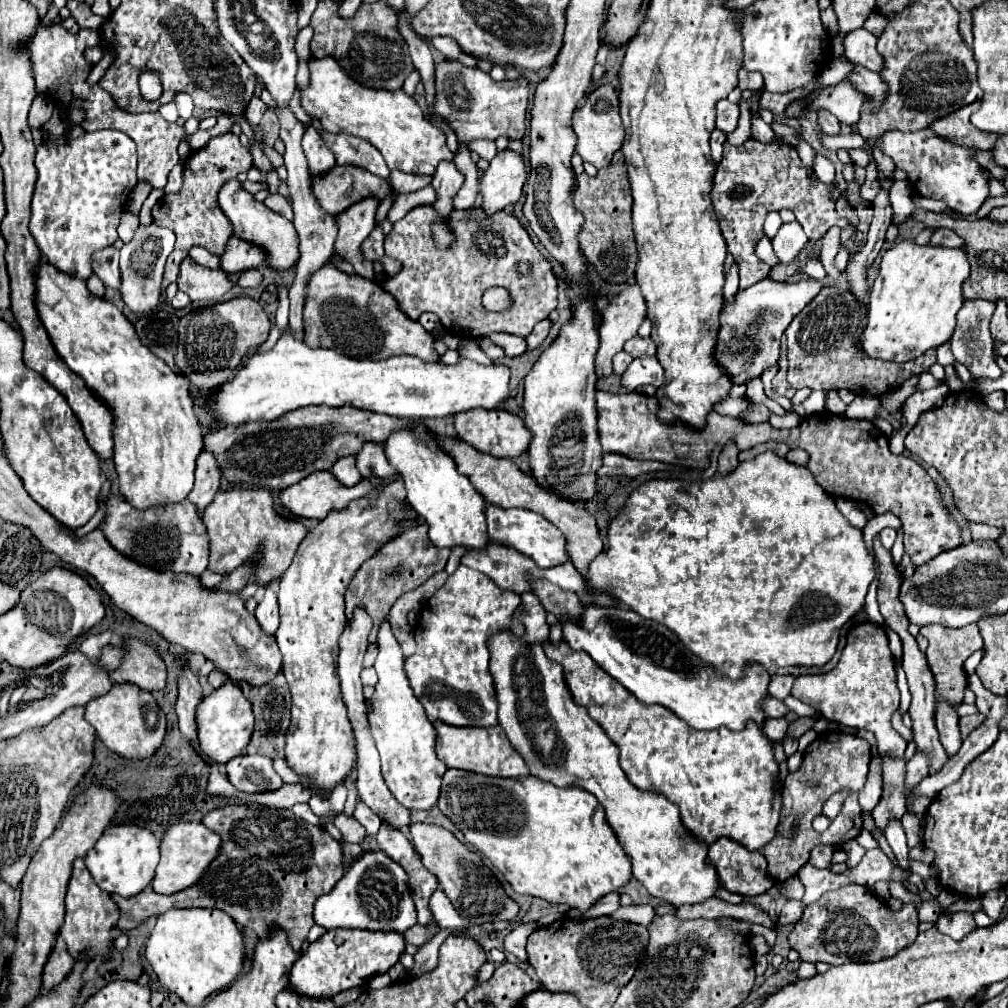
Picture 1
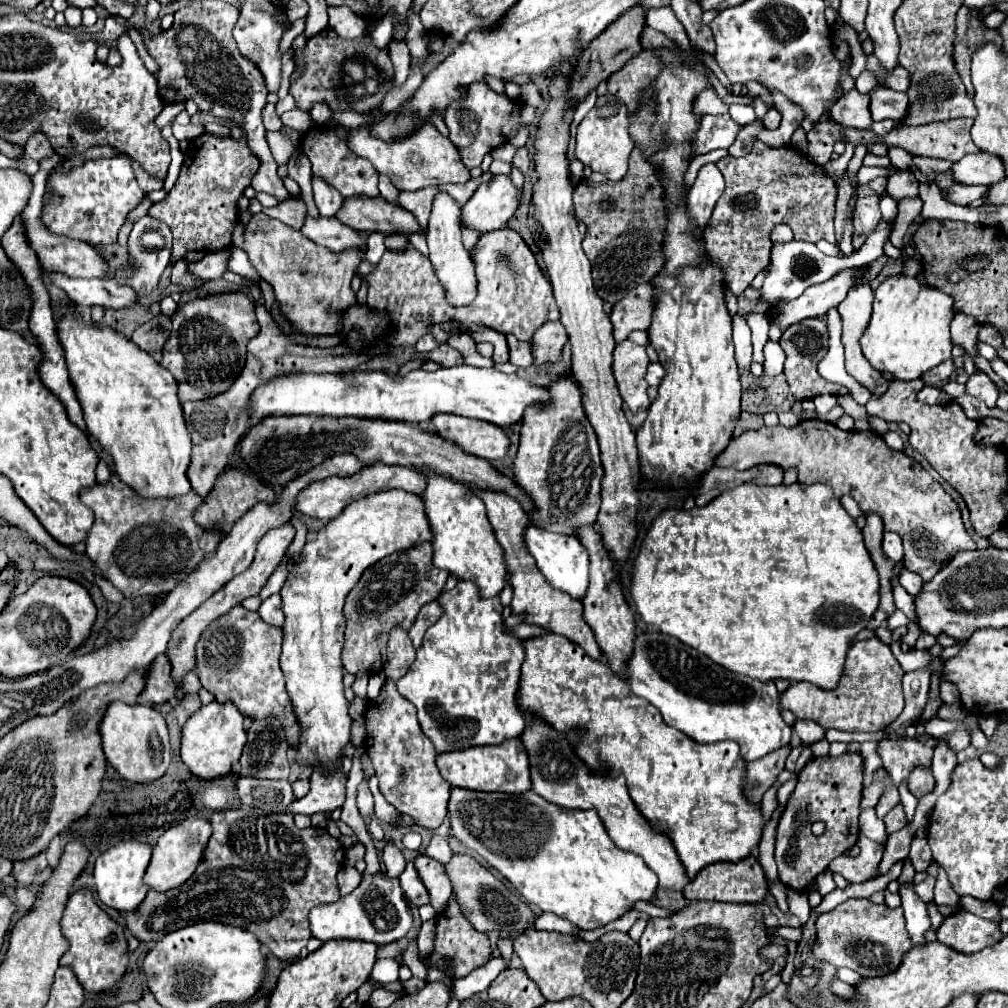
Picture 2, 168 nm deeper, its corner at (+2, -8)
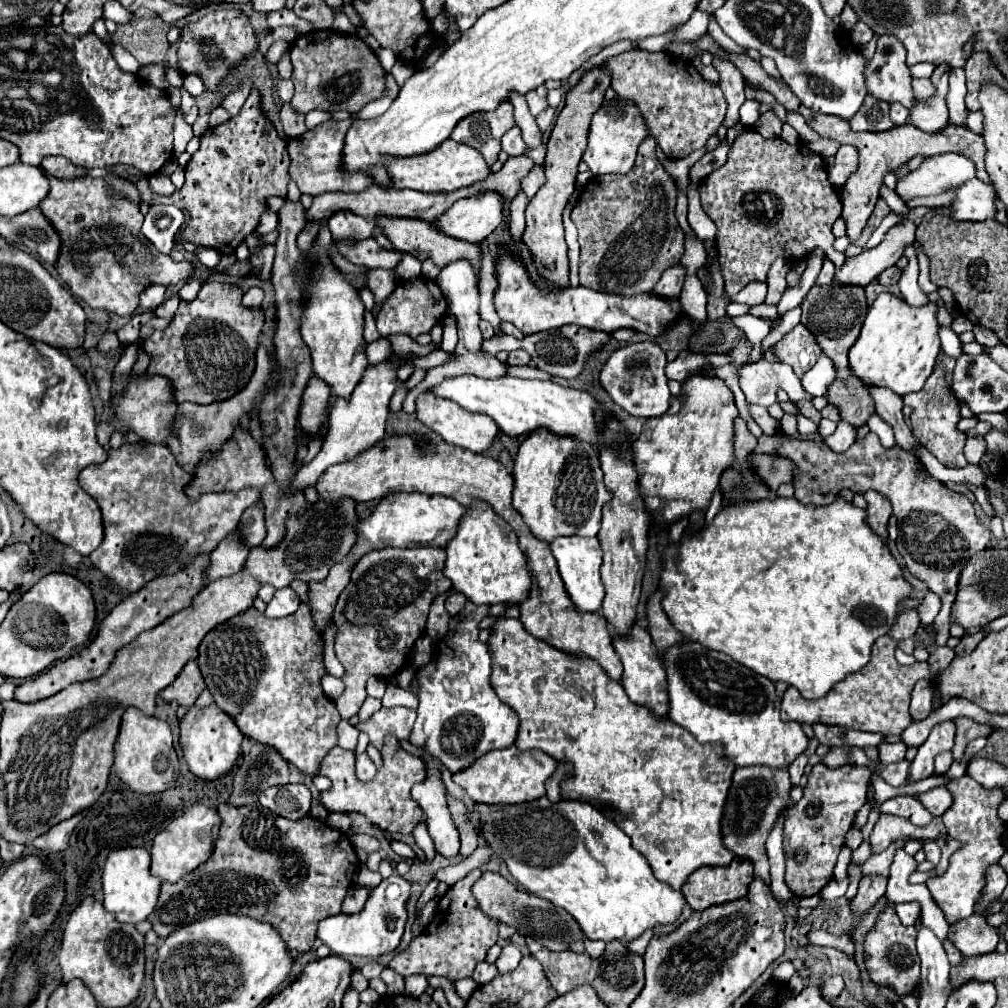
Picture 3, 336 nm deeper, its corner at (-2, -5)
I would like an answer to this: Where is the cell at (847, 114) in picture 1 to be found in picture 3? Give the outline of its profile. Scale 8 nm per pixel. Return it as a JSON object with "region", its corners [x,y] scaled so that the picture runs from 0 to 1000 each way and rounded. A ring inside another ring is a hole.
{"region":[[[862,95],[858,97],[858,105],[854,105],[850,117],[842,119],[846,129],[864,129],[864,131],[878,131],[882,127],[886,127],[888,123],[882,117],[882,103]]]}

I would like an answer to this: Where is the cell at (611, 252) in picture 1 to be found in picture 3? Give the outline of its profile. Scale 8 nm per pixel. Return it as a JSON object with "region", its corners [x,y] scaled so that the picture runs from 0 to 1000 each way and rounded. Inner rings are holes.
{"region":[[[648,137],[636,141],[630,165],[622,173],[588,175],[566,210],[576,242],[576,284],[616,294],[646,290],[656,272],[672,264],[680,250],[680,232],[670,218],[670,198],[670,181],[654,163]]]}

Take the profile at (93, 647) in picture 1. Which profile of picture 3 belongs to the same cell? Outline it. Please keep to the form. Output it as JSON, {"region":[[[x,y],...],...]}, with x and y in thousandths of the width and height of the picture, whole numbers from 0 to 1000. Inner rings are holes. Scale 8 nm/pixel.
{"region":[[[98,421],[96,435],[98,440],[106,446],[106,456],[98,462],[88,462],[78,470],[80,484],[92,492],[102,510],[102,524],[104,534],[100,542],[88,552],[90,558],[118,581],[126,583],[128,587],[136,587],[140,581],[150,577],[162,569],[174,569],[180,562],[186,562],[195,550],[209,548],[217,536],[221,536],[227,528],[231,528],[237,520],[237,514],[243,504],[259,496],[259,486],[243,484],[237,488],[219,488],[219,490],[201,490],[197,496],[189,496],[184,492],[182,484],[189,478],[189,470],[186,470],[170,450],[170,446],[162,440],[122,440],[120,444],[112,446],[108,442],[108,435],[112,431],[112,421]]]}

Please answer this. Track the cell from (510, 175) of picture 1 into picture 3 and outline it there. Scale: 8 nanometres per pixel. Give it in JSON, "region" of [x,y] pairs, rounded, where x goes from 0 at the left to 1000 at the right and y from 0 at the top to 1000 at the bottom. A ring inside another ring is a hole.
{"region":[[[475,192],[453,198],[428,222],[441,234],[477,242],[497,222],[499,200],[495,192]]]}

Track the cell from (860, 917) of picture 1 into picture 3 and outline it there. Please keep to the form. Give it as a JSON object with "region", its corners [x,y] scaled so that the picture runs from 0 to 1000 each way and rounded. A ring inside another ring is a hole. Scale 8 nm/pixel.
{"region":[[[880,901],[874,907],[868,923],[864,923],[858,931],[858,944],[862,948],[860,962],[868,976],[886,982],[890,988],[906,986],[912,974],[912,950],[910,950],[908,931],[910,931],[910,923],[906,919],[896,919],[886,901]]]}

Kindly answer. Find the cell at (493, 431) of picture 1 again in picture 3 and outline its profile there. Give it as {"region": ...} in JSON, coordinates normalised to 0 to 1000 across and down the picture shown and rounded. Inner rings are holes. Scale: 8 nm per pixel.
{"region":[[[422,387],[414,393],[414,405],[412,405],[414,415],[428,425],[432,431],[436,431],[441,438],[463,444],[467,448],[479,448],[487,442],[489,435],[493,433],[493,421],[479,409],[465,409],[459,407],[457,403],[453,403],[453,399],[447,399],[445,395],[439,393],[432,393],[428,387]]]}

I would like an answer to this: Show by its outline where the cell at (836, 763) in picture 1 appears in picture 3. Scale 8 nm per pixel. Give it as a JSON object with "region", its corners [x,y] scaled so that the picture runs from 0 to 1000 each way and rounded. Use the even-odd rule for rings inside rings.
{"region":[[[818,758],[807,760],[797,792],[781,804],[777,821],[777,843],[781,853],[779,875],[791,891],[813,887],[826,871],[832,843],[838,837],[838,825],[846,819],[850,804],[860,796],[862,774],[864,768],[856,760],[834,760],[826,764]]]}

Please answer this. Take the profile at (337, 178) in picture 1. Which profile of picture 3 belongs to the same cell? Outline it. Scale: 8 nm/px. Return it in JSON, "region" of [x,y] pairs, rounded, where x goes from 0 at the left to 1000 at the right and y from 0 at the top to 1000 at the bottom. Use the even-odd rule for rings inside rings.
{"region":[[[374,216],[374,222],[378,224],[378,228],[382,230],[382,234],[390,240],[390,244],[396,250],[404,250],[410,254],[416,254],[416,258],[430,258],[430,262],[434,266],[441,266],[443,262],[451,260],[451,258],[465,258],[471,266],[473,278],[475,278],[475,268],[477,268],[477,256],[479,250],[475,246],[475,242],[463,242],[463,240],[453,240],[451,236],[441,236],[436,228],[430,228],[430,224],[426,220],[418,220],[412,216]]]}

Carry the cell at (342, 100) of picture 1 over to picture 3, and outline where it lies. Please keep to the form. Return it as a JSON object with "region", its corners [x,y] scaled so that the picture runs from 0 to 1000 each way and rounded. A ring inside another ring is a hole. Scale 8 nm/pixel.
{"region":[[[445,137],[445,141],[441,141],[438,149],[430,149],[430,153],[418,153],[418,157],[394,157],[394,161],[386,161],[386,173],[390,173],[390,185],[398,188],[406,187],[416,190],[451,190],[481,179],[487,173],[487,165],[471,147],[449,141]]]}

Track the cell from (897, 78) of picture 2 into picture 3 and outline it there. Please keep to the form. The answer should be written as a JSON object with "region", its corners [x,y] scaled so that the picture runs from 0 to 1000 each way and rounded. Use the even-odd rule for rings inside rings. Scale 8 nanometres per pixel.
{"region":[[[906,77],[906,91],[910,99],[920,99],[928,95],[928,85],[924,83],[922,77]]]}

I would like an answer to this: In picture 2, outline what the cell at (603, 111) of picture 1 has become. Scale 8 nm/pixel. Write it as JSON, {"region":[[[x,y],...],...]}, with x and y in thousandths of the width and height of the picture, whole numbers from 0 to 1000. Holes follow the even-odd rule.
{"region":[[[608,94],[592,96],[590,106],[580,114],[580,118],[572,124],[572,146],[570,156],[586,166],[592,172],[598,172],[606,180],[614,180],[622,168],[622,156],[628,150],[628,140],[624,140],[622,132],[622,106],[616,98]]]}

